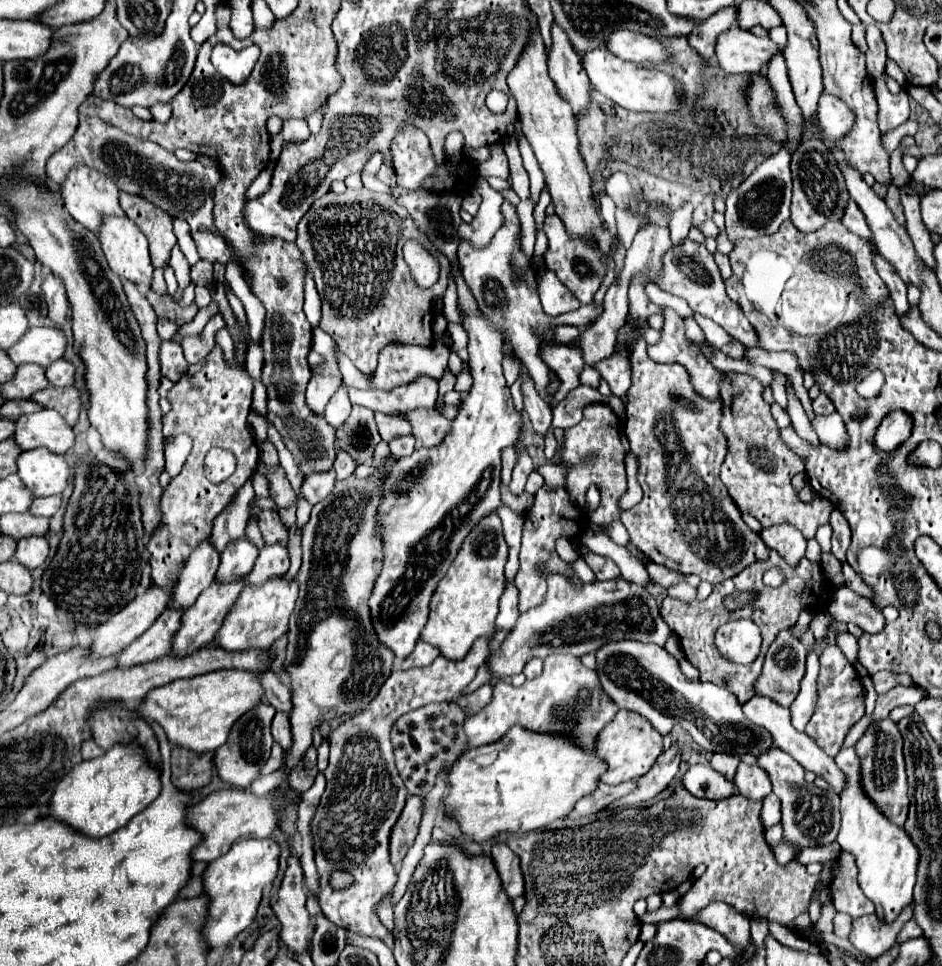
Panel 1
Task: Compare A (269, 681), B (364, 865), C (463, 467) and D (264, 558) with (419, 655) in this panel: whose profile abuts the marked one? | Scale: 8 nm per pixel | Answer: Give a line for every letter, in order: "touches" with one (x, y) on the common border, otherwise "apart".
A: apart
B: touches (420, 666)
C: touches (412, 650)
D: apart

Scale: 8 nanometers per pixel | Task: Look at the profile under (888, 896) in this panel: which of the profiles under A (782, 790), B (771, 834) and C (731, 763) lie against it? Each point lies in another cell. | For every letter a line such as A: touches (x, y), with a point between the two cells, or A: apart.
A: touches (840, 816)
B: apart
C: apart

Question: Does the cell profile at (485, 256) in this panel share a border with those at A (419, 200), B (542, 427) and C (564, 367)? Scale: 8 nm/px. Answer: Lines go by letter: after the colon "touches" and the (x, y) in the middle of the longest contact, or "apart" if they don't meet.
A: touches (457, 250)
B: touches (535, 385)
C: touches (542, 358)

